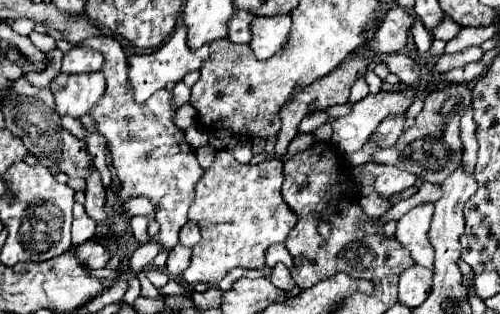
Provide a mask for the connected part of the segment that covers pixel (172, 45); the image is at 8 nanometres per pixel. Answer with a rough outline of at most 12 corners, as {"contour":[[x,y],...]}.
{"contour":[[180,25],[158,49],[128,57],[134,99],[202,67],[210,43],[192,51]]}

